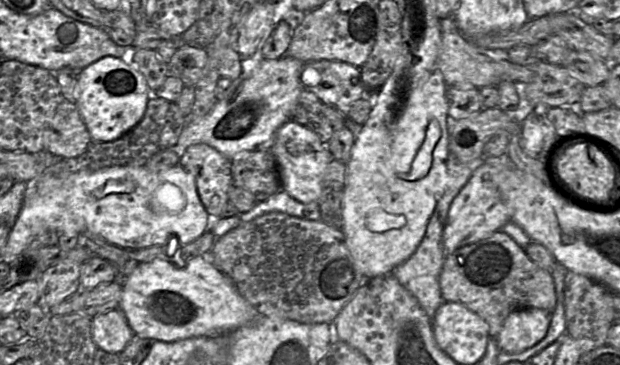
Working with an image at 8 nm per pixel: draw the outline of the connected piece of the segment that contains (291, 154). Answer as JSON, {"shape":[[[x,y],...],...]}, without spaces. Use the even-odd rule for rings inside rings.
{"shape":[[[288,120],[277,130],[271,152],[277,164],[281,189],[301,203],[319,202],[325,172],[332,159],[326,144],[307,126]]]}

